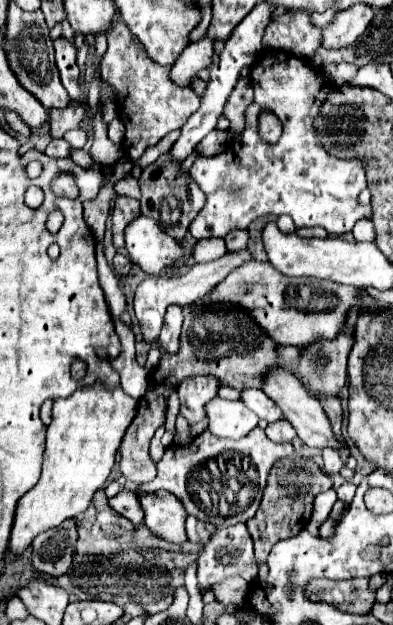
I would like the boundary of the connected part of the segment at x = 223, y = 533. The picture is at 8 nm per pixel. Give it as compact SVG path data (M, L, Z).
M234 524L226 528L218 528L212 532L210 540L204 544L198 558L198 586L208 590L210 586L222 582L228 576L242 576L246 582L254 582L258 578L258 564L254 558L252 536L248 536L246 524Z

